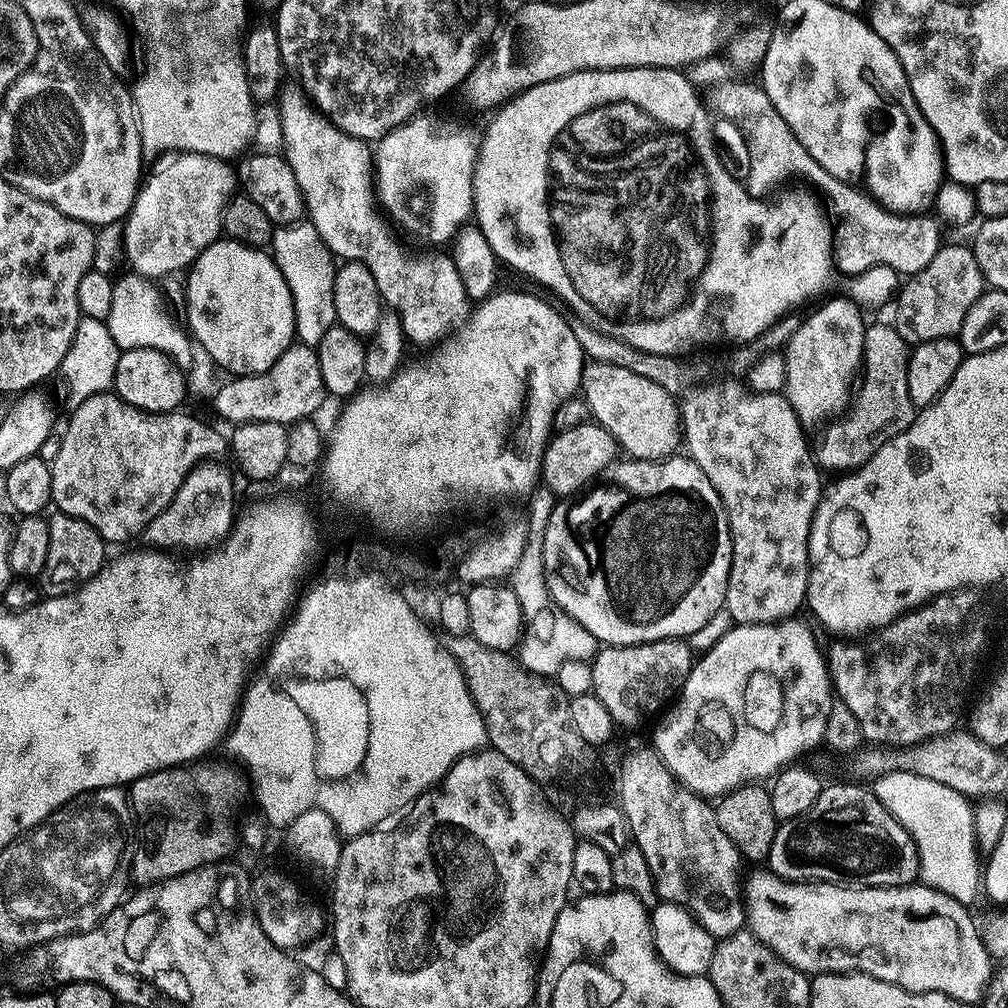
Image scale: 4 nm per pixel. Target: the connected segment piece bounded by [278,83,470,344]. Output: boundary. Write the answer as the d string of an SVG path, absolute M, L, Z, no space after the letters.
M296 84L281 87L278 93L280 132L284 135L282 155L294 170L294 178L298 178L307 219L317 228L321 242L333 257L358 260L374 274L381 301L400 315L405 337L411 343L435 341L470 312L470 301L451 255L432 250L436 252L429 256L415 256L400 245L378 207L373 149L358 137L348 136L319 107L315 108L299 88L301 85Z

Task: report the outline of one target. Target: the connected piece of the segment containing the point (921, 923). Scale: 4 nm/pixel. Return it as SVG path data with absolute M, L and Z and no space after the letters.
M771 870L752 872L742 884L742 899L746 913L746 924L752 933L758 937L770 950L774 950L790 966L794 966L805 974L819 974L821 972L861 972L867 976L878 978L882 982L890 982L908 992L937 992L946 994L955 1000L961 1000L966 1006L979 1001L984 995L989 979L994 971L994 961L988 955L984 945L984 937L978 924L972 921L972 916L965 905L960 904L950 894L942 894L938 890L929 888L923 882L903 884L901 888L866 888L863 886L849 886L847 884L822 884L819 882L801 882L798 880L784 880L776 876Z

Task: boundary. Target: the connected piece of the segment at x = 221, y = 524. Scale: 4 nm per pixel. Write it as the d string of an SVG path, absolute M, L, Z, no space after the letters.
M208 458L196 465L186 474L182 486L178 486L178 494L148 524L148 529L142 536L149 545L162 550L177 550L176 548L196 548L192 550L206 550L217 545L232 531L234 513L237 511L236 488L232 485L232 476L224 464Z

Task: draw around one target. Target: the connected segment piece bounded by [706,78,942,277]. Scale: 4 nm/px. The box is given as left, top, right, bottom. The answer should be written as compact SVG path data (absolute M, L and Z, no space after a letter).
M725 78L709 87L706 94L707 107L715 115L717 112L722 119L729 120L744 135L744 148L748 151L746 187L751 196L763 197L768 194L764 192L770 191L774 184L786 179L791 172L806 176L828 195L827 203L834 217L832 258L837 273L856 276L859 272L868 272L881 264L884 268L893 268L896 272L904 272L905 277L910 277L915 272L921 272L941 248L941 225L931 215L889 212L883 204L877 204L867 191L843 184L822 170L822 166L810 158L802 142L798 142L790 126L786 126L786 118L774 110L774 102L770 102L759 83L743 84L740 80Z

